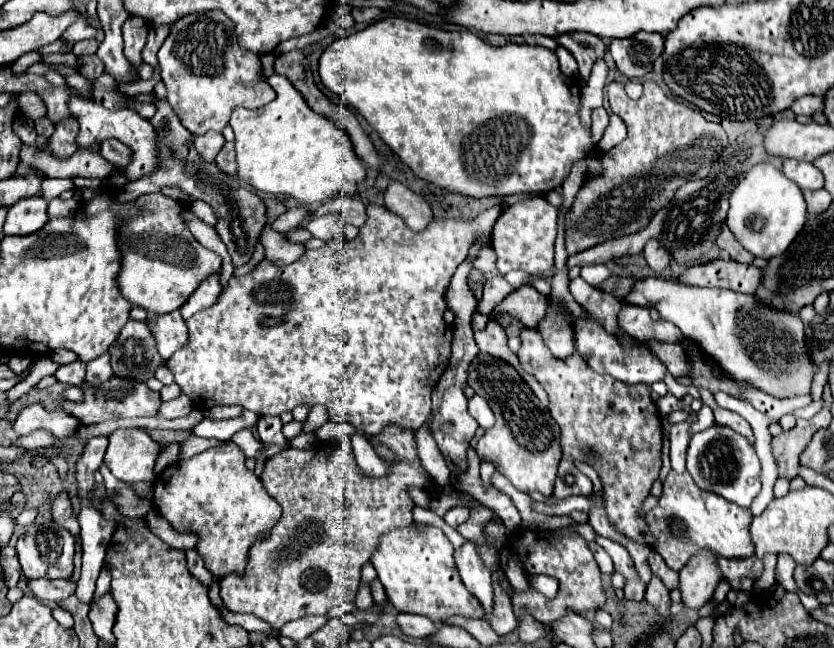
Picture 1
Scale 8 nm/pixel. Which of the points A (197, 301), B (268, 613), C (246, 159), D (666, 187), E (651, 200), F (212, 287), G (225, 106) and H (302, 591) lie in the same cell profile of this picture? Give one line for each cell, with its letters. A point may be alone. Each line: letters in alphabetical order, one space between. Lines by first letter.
A F
B H
C
D E
G

